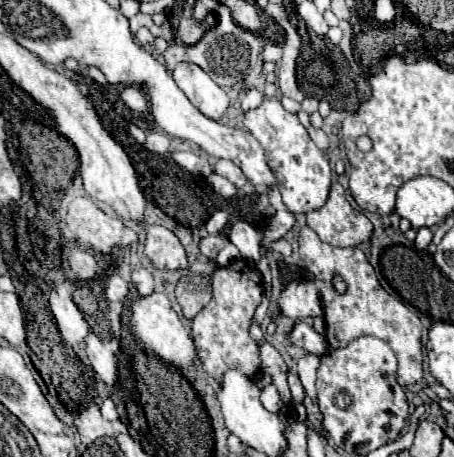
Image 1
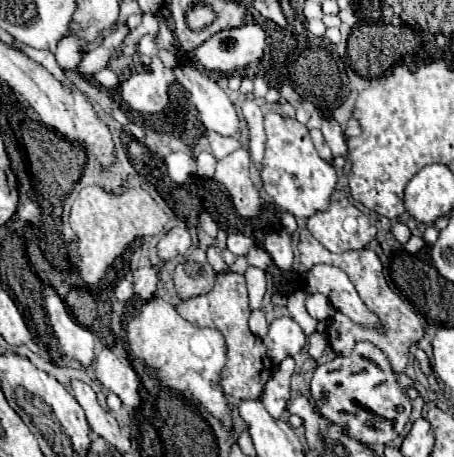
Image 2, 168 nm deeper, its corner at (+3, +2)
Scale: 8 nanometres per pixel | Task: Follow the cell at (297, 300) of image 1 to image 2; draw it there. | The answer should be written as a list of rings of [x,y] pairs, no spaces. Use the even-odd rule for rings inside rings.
[[[311,294],[307,300],[307,312],[317,320],[329,320],[335,314],[335,308],[329,304],[329,300],[321,294]]]

